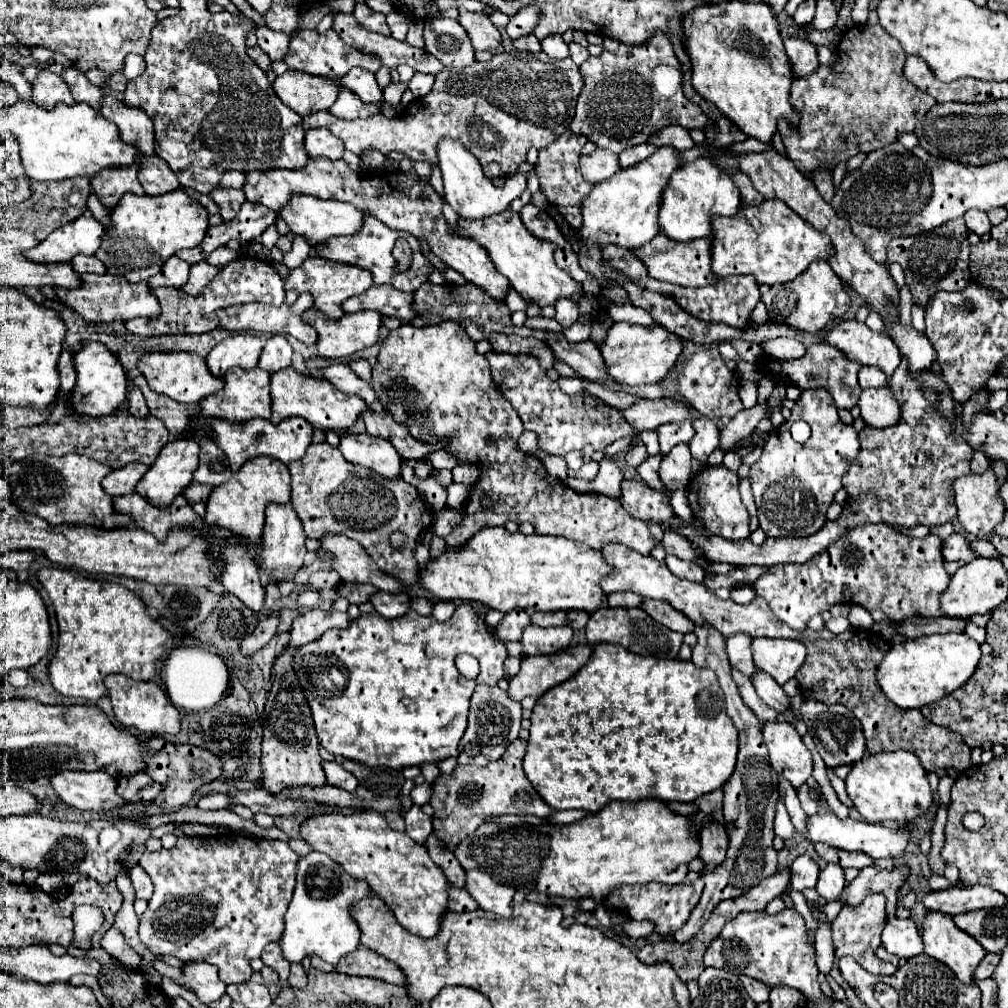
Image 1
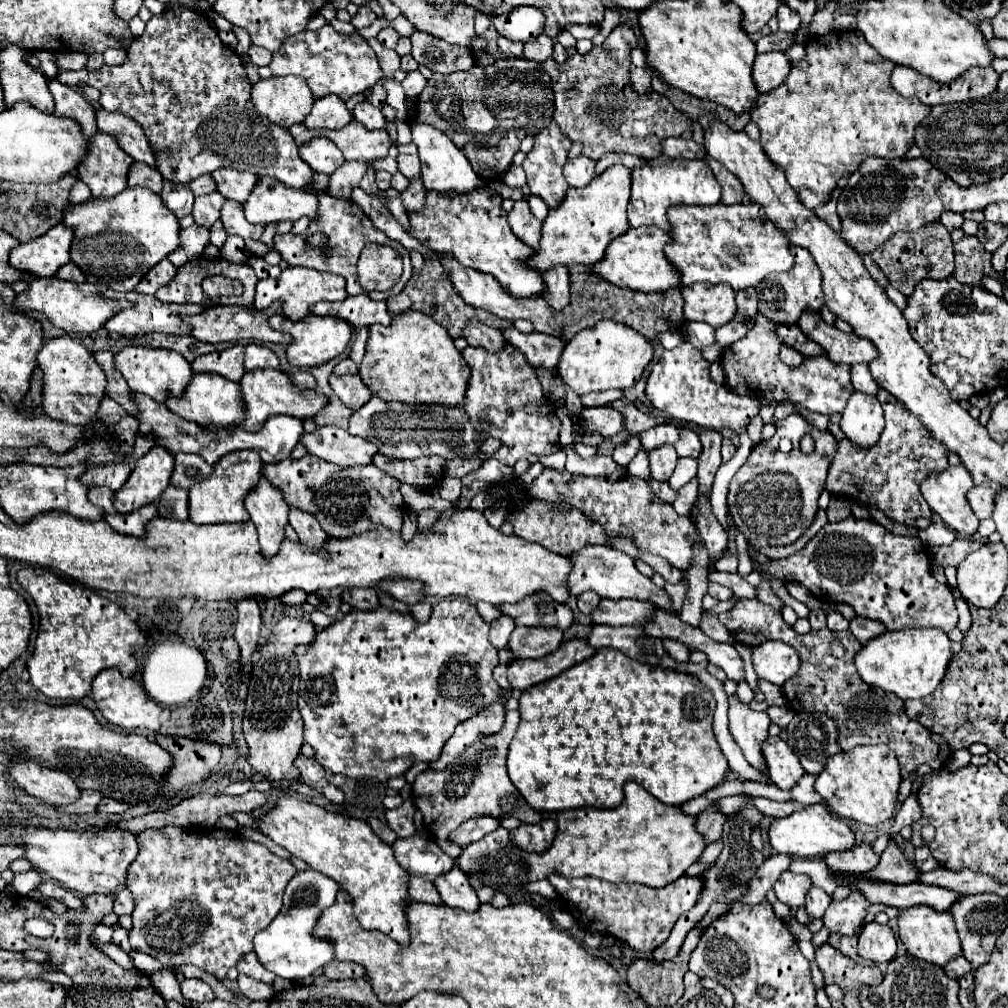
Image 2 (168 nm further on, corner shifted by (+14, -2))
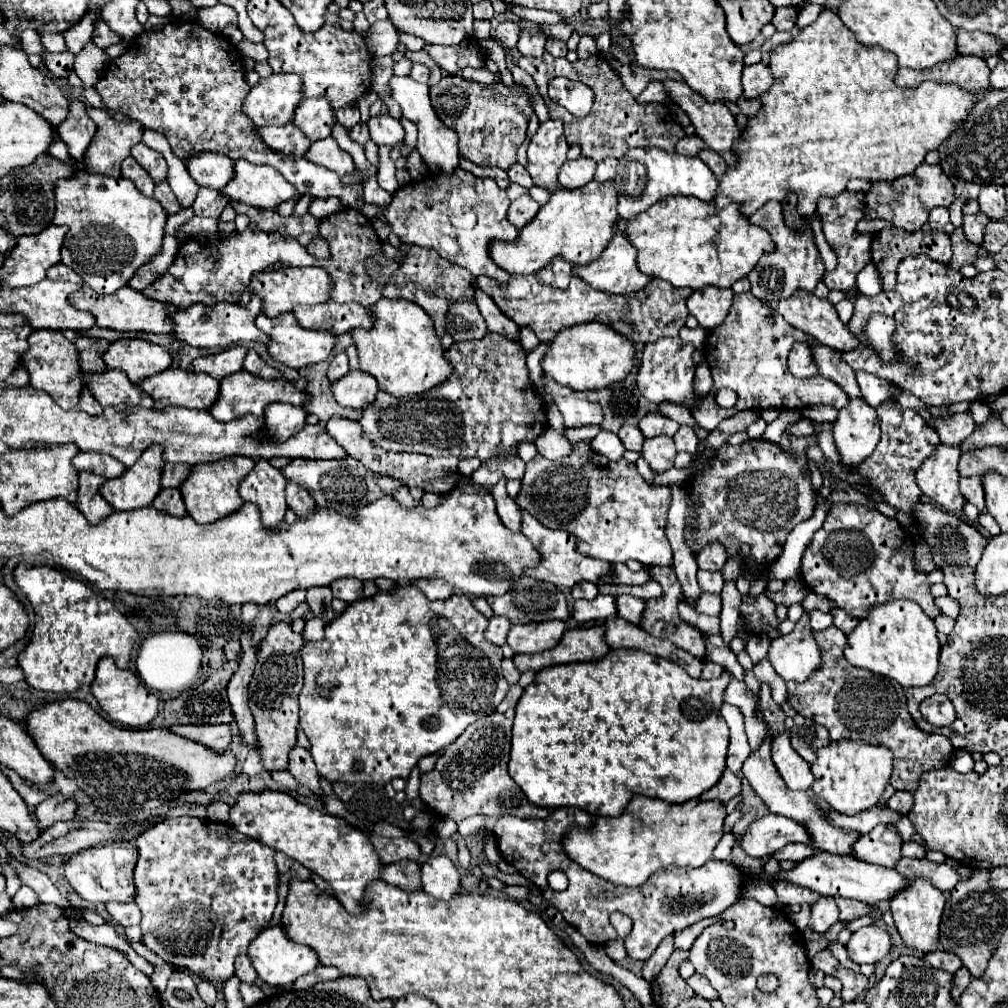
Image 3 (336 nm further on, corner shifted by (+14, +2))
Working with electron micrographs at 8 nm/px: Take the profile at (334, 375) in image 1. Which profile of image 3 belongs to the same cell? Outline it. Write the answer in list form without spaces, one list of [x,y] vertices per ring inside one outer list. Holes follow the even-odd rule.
[[[349,371],[345,377],[331,383],[331,391],[339,405],[363,409],[373,401],[379,391],[379,385],[365,371]]]

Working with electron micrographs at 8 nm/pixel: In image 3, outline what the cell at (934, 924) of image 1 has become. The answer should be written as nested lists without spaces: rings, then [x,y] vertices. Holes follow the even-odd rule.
[[[913,879],[911,889],[893,897],[891,913],[895,927],[907,947],[917,949],[919,953],[931,953],[939,949],[939,923],[945,907],[945,895],[925,879]]]

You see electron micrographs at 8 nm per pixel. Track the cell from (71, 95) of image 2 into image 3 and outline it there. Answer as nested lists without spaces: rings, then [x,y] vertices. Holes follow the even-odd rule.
[[[71,99],[69,115],[61,125],[57,125],[57,133],[59,133],[59,139],[65,141],[65,145],[69,147],[69,155],[75,161],[83,159],[85,149],[95,135],[95,129],[97,129],[97,125],[89,119],[85,103]]]

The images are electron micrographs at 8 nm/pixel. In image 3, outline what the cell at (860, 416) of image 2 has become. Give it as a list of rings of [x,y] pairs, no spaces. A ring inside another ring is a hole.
[[[851,399],[833,423],[837,451],[845,465],[857,465],[873,453],[879,443],[879,415],[865,399]]]

